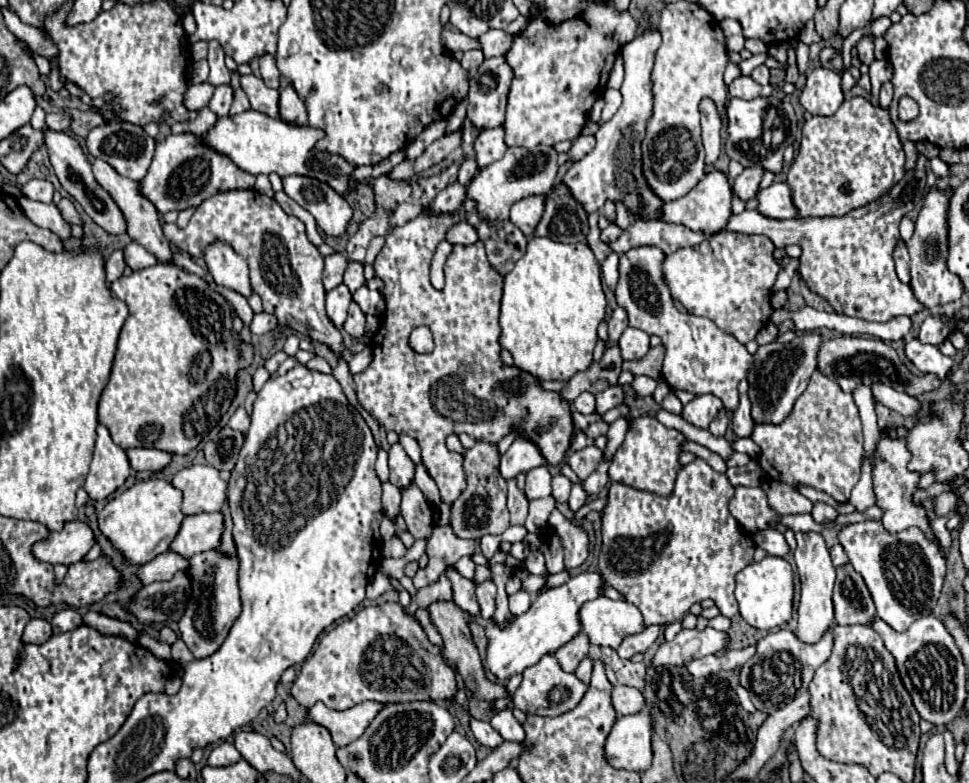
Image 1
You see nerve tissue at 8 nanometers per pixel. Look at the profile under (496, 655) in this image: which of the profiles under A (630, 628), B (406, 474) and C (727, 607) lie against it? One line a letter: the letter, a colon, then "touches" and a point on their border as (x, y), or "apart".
A: touches (582, 606)
B: apart
C: touches (602, 576)

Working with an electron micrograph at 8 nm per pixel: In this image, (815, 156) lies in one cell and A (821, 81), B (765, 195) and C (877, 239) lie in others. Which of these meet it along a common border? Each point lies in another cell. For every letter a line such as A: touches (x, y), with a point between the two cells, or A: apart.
A: touches (827, 115)
B: touches (791, 198)
C: touches (854, 209)

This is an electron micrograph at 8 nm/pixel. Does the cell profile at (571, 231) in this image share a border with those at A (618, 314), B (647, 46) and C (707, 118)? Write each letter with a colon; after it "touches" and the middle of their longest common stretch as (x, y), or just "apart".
A: apart
B: touches (574, 198)
C: apart

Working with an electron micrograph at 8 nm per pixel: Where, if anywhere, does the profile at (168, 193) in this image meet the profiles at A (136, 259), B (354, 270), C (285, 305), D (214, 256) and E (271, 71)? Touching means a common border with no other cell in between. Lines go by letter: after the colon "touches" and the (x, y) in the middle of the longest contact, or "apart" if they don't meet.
A: apart
B: apart
C: touches (224, 191)
D: apart
E: apart

